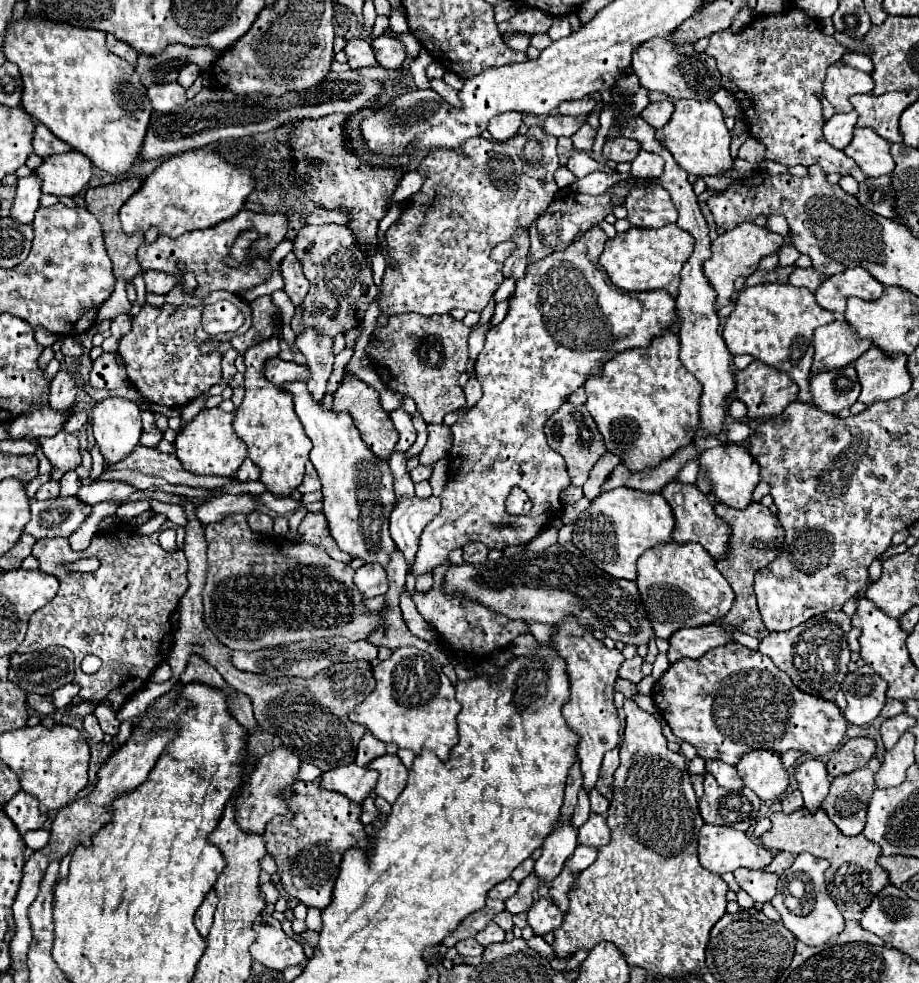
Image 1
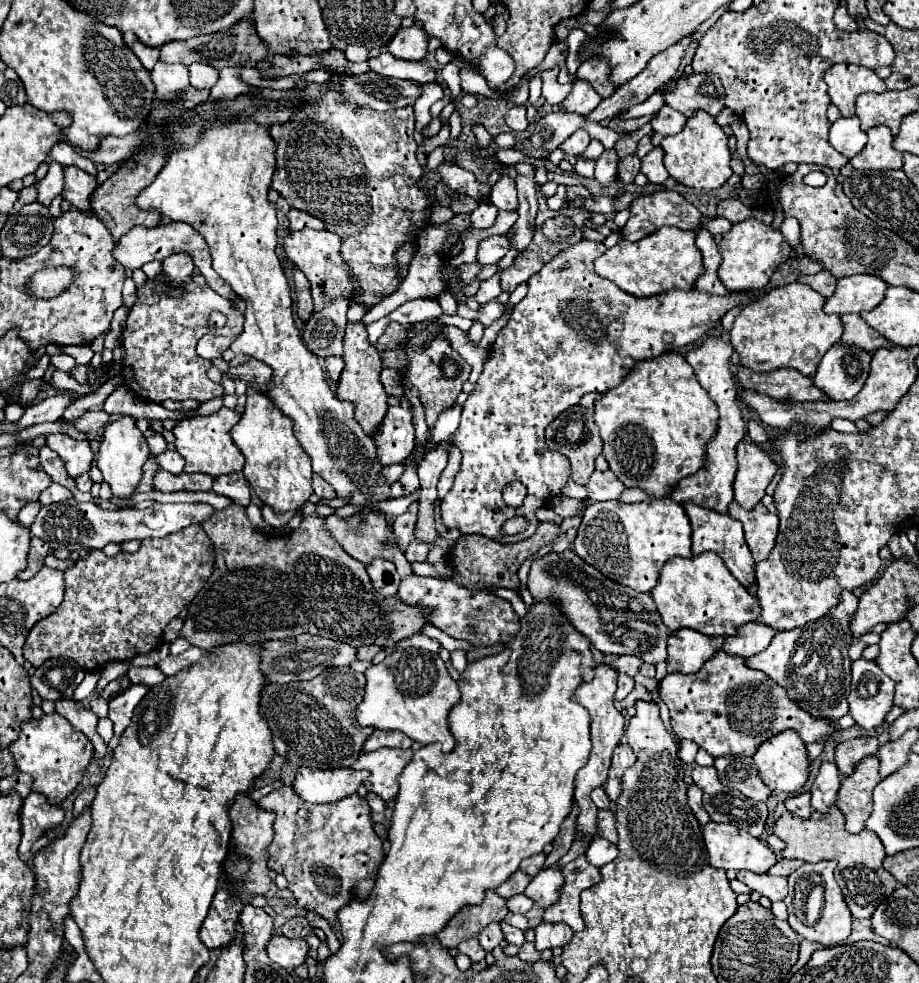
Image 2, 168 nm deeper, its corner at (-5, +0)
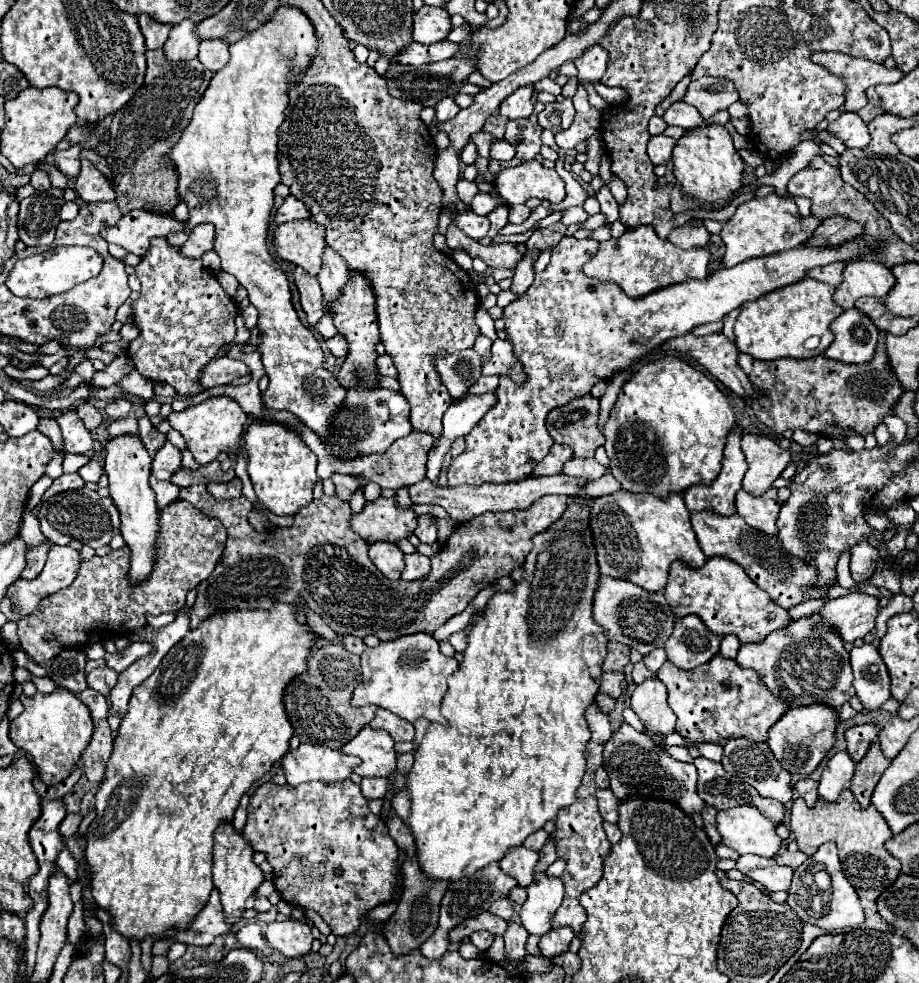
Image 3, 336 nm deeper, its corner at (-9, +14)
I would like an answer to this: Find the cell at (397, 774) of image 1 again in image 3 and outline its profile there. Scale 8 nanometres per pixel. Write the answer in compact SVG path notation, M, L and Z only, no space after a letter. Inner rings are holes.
M372 726L362 728L358 736L342 746L342 752L360 758L360 764L354 768L358 776L390 776L396 770L394 740L390 740L388 732Z

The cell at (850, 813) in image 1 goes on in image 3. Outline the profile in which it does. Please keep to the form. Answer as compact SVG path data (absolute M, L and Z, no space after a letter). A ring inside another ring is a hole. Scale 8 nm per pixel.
M874 742L870 746L870 750L866 752L866 756L856 764L856 772L854 772L854 778L852 778L852 786L850 790L854 792L856 800L866 808L870 806L870 798L872 798L872 792L882 776L882 772L890 766L892 760L888 760L882 750L880 750L880 744Z

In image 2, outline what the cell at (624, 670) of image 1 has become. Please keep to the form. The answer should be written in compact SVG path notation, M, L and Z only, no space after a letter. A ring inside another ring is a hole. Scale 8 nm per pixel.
M618 656L618 658L616 658L616 660L612 660L610 664L612 664L618 672L622 672L622 674L636 676L636 674L638 674L638 670L640 670L640 666L642 666L642 660L634 658L634 656Z

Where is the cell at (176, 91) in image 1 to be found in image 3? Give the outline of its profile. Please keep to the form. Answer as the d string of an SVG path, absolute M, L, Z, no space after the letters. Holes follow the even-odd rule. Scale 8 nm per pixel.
M182 20L182 24L176 24L164 44L164 52L168 60L190 60L198 56L198 46L202 38L196 34L198 22Z

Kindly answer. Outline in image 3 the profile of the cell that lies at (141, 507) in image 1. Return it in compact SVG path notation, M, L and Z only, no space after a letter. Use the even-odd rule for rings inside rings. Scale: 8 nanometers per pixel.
M154 476L150 478L150 486L152 486L154 494L156 494L158 508L164 508L164 506L168 506L170 502L178 500L178 492L180 492L178 486L174 486L174 484L170 484L170 482L162 482L162 480L154 478Z

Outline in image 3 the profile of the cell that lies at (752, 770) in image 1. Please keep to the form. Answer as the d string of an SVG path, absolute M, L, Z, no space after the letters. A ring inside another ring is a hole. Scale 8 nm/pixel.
M812 704L810 708L790 708L774 724L774 728L770 728L768 746L784 770L796 776L808 776L834 746L838 724L840 716L834 712L834 708L822 708L822 704Z

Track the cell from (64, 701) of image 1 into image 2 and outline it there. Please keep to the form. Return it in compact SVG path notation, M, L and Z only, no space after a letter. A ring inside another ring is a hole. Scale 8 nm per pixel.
M86 672L82 684L80 684L80 686L76 688L76 692L74 692L74 700L80 702L80 700L88 698L88 696L94 692L94 688L96 688L98 678L100 678L100 672Z

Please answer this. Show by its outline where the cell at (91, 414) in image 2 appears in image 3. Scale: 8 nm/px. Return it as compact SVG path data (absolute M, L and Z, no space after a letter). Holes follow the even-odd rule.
M118 398L116 402L106 406L106 416L110 416L112 420L122 420L122 418L128 416L130 410L132 410L132 404L128 400L124 400L124 398Z

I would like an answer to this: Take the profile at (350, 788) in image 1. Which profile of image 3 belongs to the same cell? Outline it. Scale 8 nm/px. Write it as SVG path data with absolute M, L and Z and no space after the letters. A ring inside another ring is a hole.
M300 744L296 750L288 750L282 760L282 770L290 786L298 786L310 780L336 782L346 780L352 774L352 768L360 760L348 756L340 750L330 750L326 746Z

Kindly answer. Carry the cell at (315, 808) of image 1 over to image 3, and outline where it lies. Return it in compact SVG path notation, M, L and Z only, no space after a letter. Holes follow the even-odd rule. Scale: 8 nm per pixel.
M352 780L334 784L306 782L296 788L274 782L262 784L254 792L254 798L250 798L248 822L242 836L256 852L266 854L274 870L274 886L282 900L298 908L316 910L332 928L334 936L356 932L368 910L394 900L394 888L400 886L400 868L396 868L398 846L390 838L384 820L370 812L368 800Z

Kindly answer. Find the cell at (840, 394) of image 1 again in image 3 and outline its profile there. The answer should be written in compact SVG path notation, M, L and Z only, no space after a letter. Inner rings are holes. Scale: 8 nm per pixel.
M858 308L844 310L830 326L834 342L824 352L828 358L844 364L864 364L874 356L878 342L876 324Z

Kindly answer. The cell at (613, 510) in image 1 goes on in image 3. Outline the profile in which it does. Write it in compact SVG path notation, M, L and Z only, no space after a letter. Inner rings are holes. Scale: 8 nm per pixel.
M620 490L594 498L590 518L602 576L606 574L610 578L630 580L648 592L660 592L666 588L672 562L680 560L692 568L706 562L690 524L690 512L680 494L670 494L666 500L662 500L648 494Z

